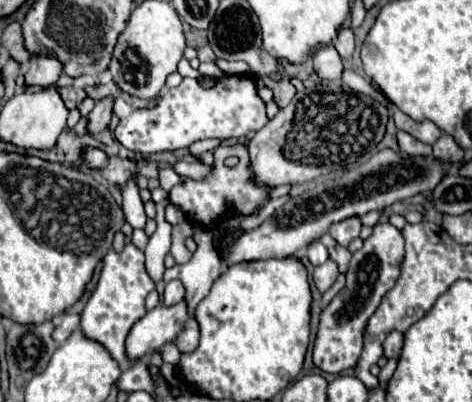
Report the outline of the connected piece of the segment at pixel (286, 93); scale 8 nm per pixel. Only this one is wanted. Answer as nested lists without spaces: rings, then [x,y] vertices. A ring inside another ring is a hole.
[[[282,75],[282,81],[280,81],[280,83],[270,81],[270,79],[266,79],[266,77],[262,77],[262,81],[264,81],[264,85],[272,87],[272,91],[274,91],[274,101],[276,101],[276,105],[278,105],[280,109],[284,109],[284,105],[288,105],[288,103],[292,101],[296,89],[290,85],[290,81],[288,81],[286,75]]]

